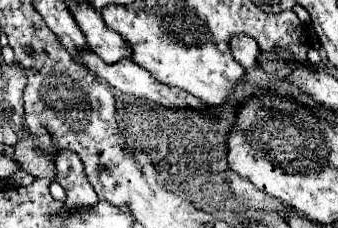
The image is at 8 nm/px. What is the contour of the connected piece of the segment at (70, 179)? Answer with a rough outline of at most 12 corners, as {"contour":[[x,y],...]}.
{"contour":[[74,152],[56,156],[66,208],[90,208],[98,196]]}

